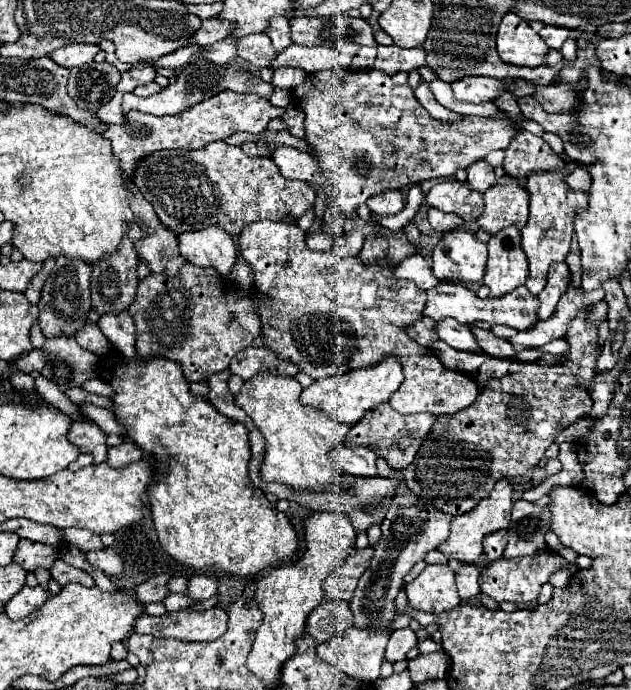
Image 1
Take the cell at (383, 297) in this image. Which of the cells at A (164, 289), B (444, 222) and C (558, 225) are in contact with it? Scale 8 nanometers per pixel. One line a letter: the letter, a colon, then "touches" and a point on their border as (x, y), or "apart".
A: touches (257, 311)
B: apart
C: apart

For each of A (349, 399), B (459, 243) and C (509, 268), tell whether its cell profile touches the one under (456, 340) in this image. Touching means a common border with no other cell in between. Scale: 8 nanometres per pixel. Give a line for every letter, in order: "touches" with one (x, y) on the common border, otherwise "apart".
A: apart
B: apart
C: apart

